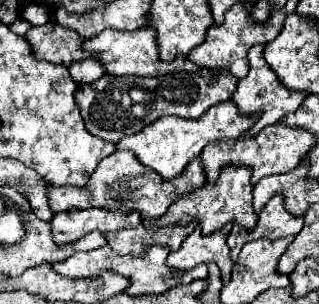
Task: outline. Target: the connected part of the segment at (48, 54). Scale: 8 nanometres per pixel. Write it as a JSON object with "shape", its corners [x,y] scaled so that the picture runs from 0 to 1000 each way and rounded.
{"shape":[[[157,69],[125,89],[94,89],[82,109],[82,135],[94,141],[113,194],[194,207],[207,220],[282,188],[282,174],[257,168],[251,115],[219,95],[201,95],[176,69]]]}

